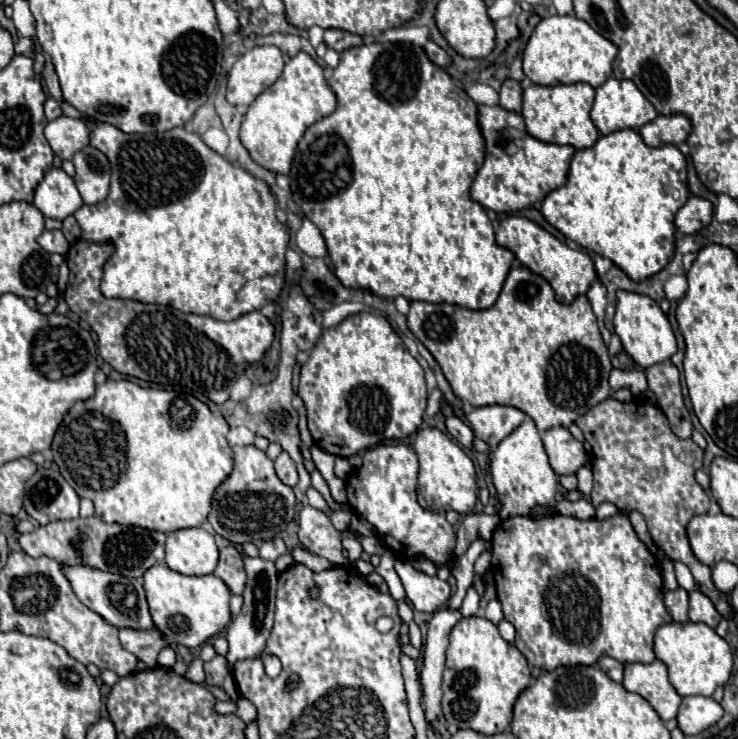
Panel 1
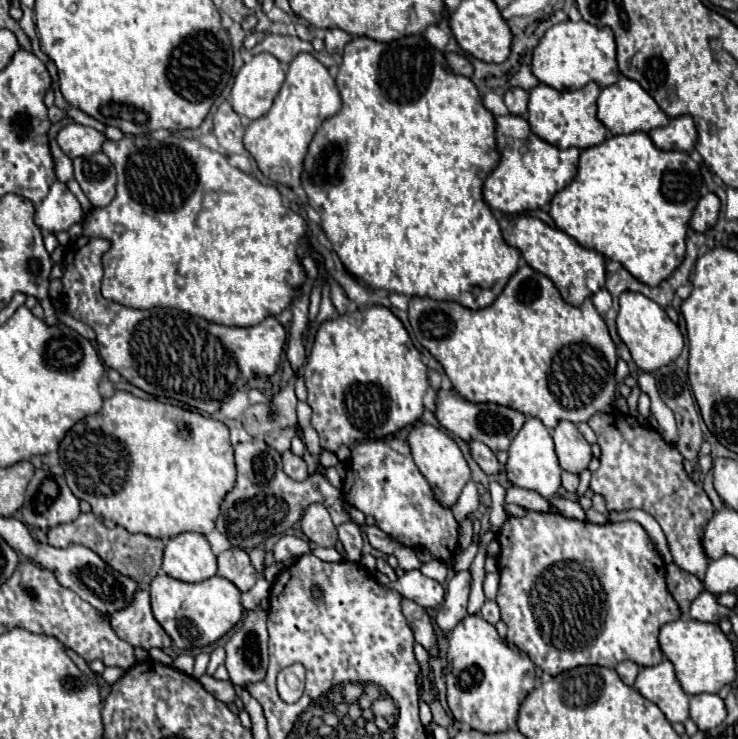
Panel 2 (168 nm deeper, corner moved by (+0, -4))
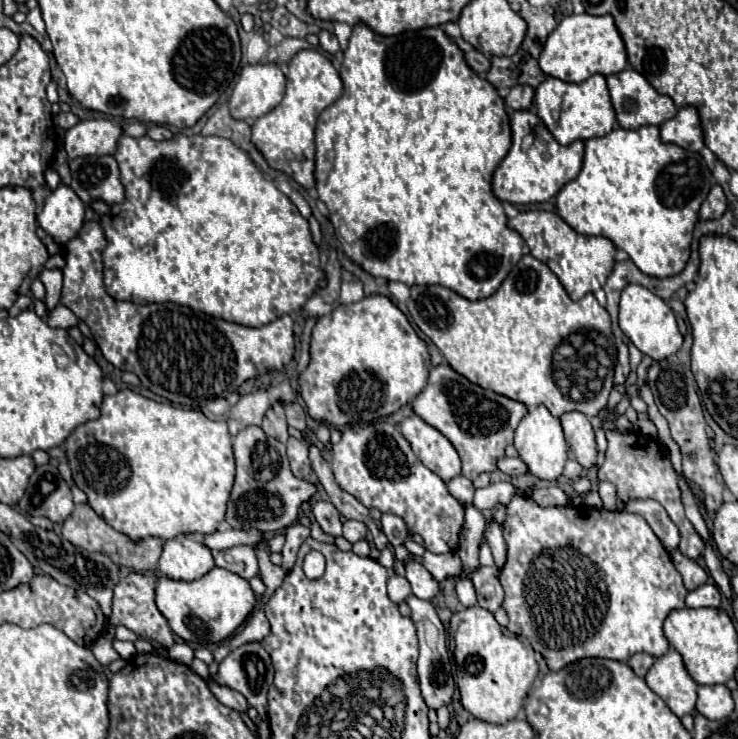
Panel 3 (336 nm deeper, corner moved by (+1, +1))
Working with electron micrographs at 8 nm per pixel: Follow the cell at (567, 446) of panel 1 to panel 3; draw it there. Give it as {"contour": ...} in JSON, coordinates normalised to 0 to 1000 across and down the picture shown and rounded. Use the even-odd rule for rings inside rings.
{"contour":[[[766,559],[760,562],[760,578],[766,586],[766,599],[771,616],[793,635],[806,629],[809,621],[809,602],[806,602],[806,583],[798,567],[790,559]]]}

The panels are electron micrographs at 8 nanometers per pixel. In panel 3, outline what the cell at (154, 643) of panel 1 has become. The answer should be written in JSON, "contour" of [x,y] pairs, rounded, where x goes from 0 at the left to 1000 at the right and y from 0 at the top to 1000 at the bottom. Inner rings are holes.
{"contour":[[[175,775],[172,781],[167,781],[167,786],[161,786],[161,792],[156,794],[156,805],[153,805],[153,827],[150,827],[148,843],[153,848],[169,846],[188,862],[202,862],[226,878],[234,876],[237,870],[234,857],[226,846],[226,838],[215,829],[210,819],[210,781],[202,775]]]}

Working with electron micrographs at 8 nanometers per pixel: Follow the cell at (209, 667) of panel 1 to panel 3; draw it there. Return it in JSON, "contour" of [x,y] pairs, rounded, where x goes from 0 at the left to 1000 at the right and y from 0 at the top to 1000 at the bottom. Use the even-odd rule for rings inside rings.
{"contour":[[[283,919],[280,924],[283,924],[286,938],[289,938],[302,954],[308,954],[308,957],[313,957],[313,959],[318,959],[318,962],[335,962],[335,946],[332,946],[324,935],[313,932],[313,930],[308,930],[308,927],[297,927],[297,924],[289,922],[289,919]]]}

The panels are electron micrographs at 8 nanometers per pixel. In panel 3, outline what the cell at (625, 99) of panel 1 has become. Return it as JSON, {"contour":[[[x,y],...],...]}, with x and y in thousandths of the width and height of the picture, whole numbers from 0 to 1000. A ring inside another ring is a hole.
{"contour":[[[855,91],[841,96],[841,99],[825,101],[822,118],[828,126],[828,139],[831,139],[833,153],[836,153],[836,166],[844,175],[863,175],[869,169],[896,169],[898,164],[909,161],[917,153],[917,145],[912,142],[912,137],[904,129],[893,129],[882,118],[882,112]]]}

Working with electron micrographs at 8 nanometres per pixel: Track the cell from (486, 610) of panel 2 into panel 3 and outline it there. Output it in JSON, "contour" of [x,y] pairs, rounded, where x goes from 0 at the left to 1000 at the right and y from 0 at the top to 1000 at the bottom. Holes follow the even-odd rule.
{"contour":[[[652,765],[644,773],[644,781],[638,783],[646,800],[646,819],[660,824],[663,829],[671,829],[682,816],[682,797],[679,797],[671,770],[673,770],[671,766]]]}

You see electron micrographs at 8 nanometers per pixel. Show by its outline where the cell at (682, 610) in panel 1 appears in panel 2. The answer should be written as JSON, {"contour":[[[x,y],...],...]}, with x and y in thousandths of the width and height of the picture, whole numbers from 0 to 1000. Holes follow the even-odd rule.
{"contour":[[[905,763],[902,771],[905,771],[905,779],[902,779],[905,798],[921,817],[921,825],[930,831],[938,812],[954,798],[954,788],[946,785],[940,777],[932,777],[930,771],[921,771],[916,763]]]}

